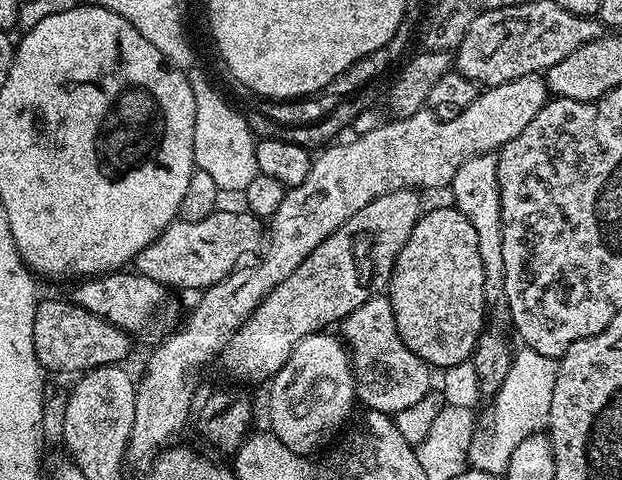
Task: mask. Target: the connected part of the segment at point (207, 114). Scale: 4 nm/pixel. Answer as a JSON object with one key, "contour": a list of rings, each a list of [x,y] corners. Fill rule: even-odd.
{"contour":[[[196,68],[188,71],[189,83],[195,92],[195,128],[193,129],[193,161],[196,169],[207,172],[215,180],[218,191],[237,190],[244,192],[247,184],[255,180],[257,142],[249,131],[242,111],[232,110],[225,98],[209,83],[209,78]]]}

